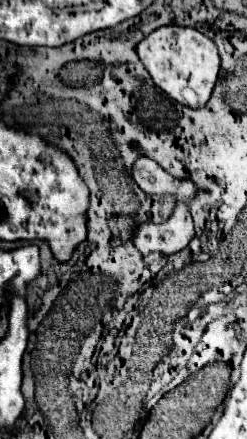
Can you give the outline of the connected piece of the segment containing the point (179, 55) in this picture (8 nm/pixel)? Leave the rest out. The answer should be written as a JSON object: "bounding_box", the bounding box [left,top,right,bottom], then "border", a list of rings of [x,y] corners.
{"bounding_box":[137,26,221,108],"border":[[[163,26],[157,28],[153,34],[149,34],[149,38],[145,38],[139,44],[137,52],[139,58],[145,56],[147,52],[147,58],[141,58],[141,62],[161,90],[165,90],[171,98],[189,108],[203,108],[203,104],[211,96],[211,90],[221,70],[221,56],[211,38],[207,38],[194,28]]]}

